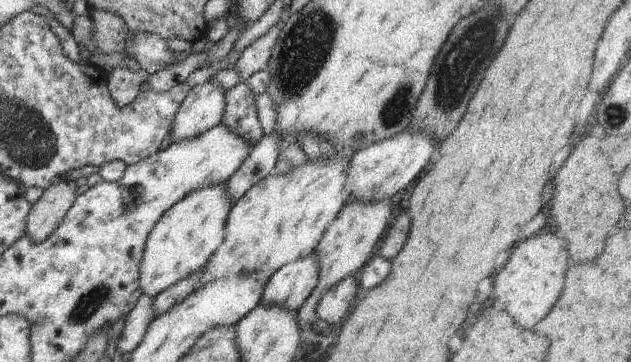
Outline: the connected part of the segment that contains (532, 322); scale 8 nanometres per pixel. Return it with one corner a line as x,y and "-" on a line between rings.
540,234
532,236
512,250
508,264
502,272
496,274
494,280
494,294
496,300
502,304
502,310
514,318
514,322
522,328
532,330
556,304
564,288
564,274
568,268
568,252
566,240
556,238
554,234

